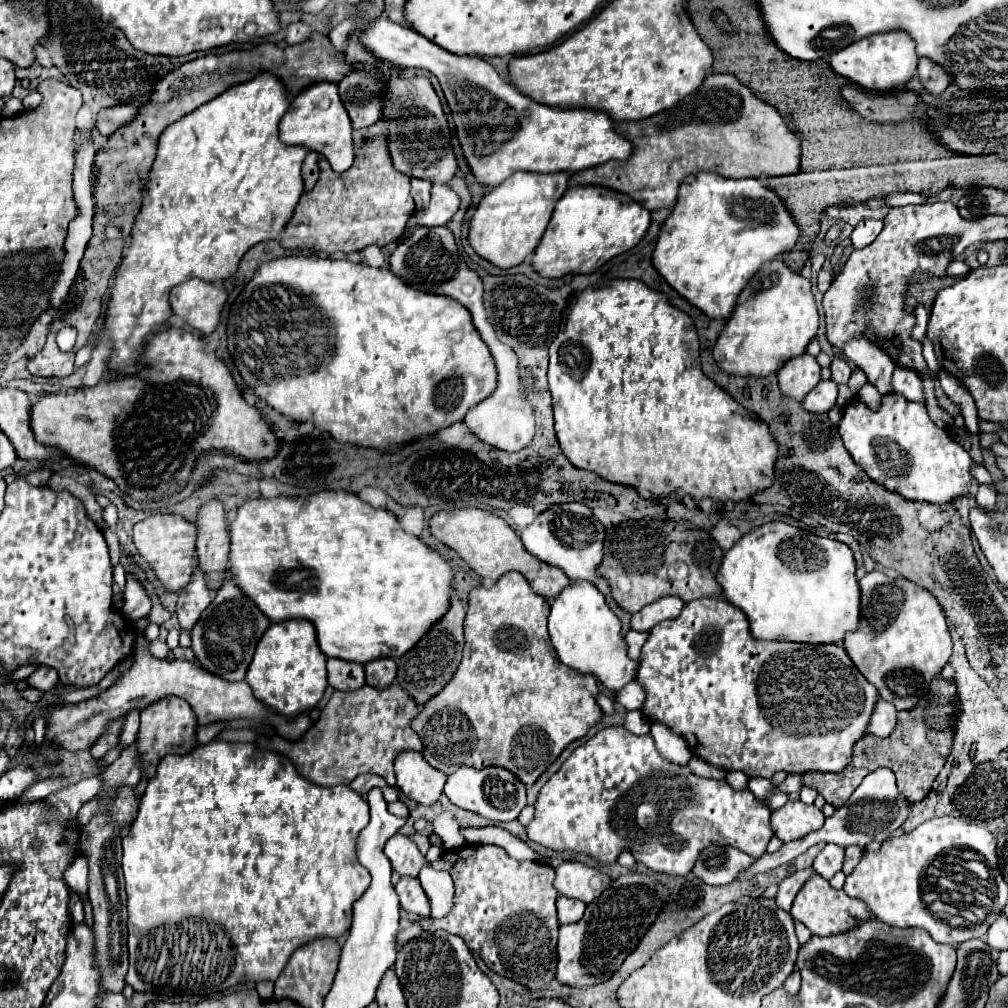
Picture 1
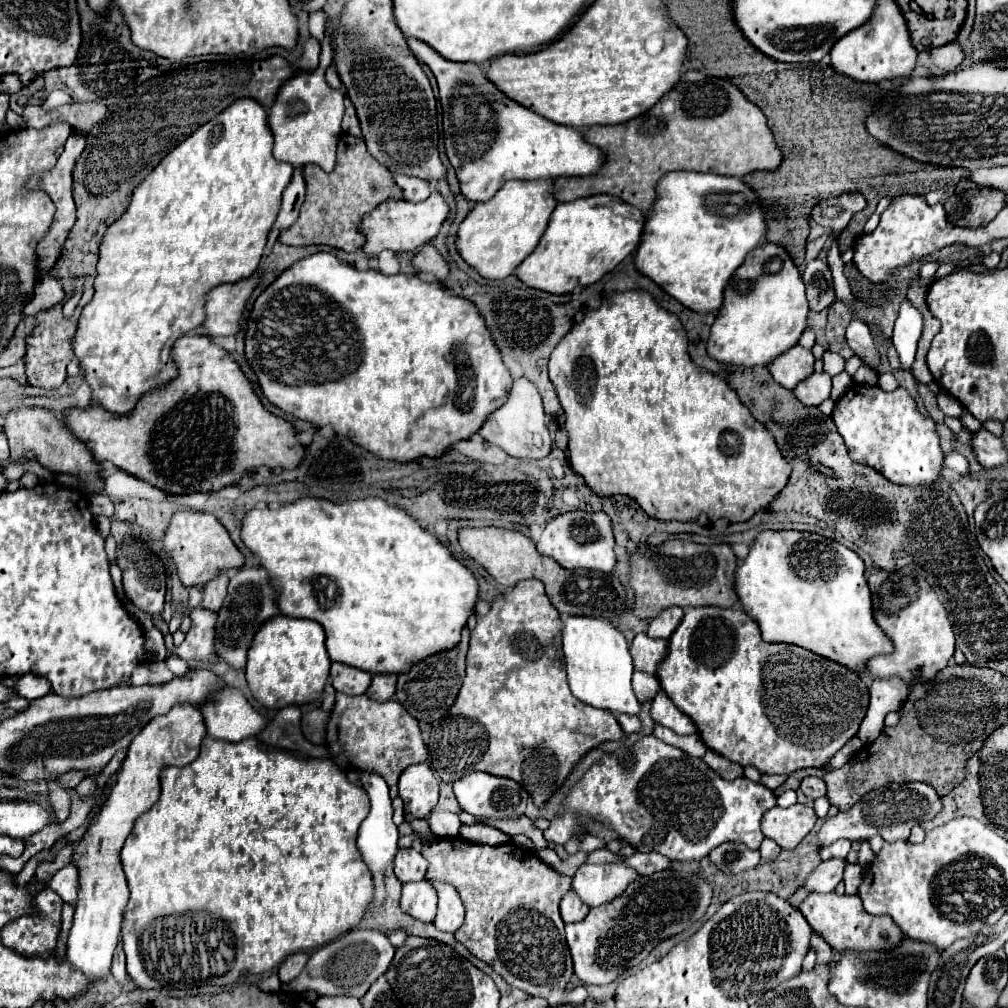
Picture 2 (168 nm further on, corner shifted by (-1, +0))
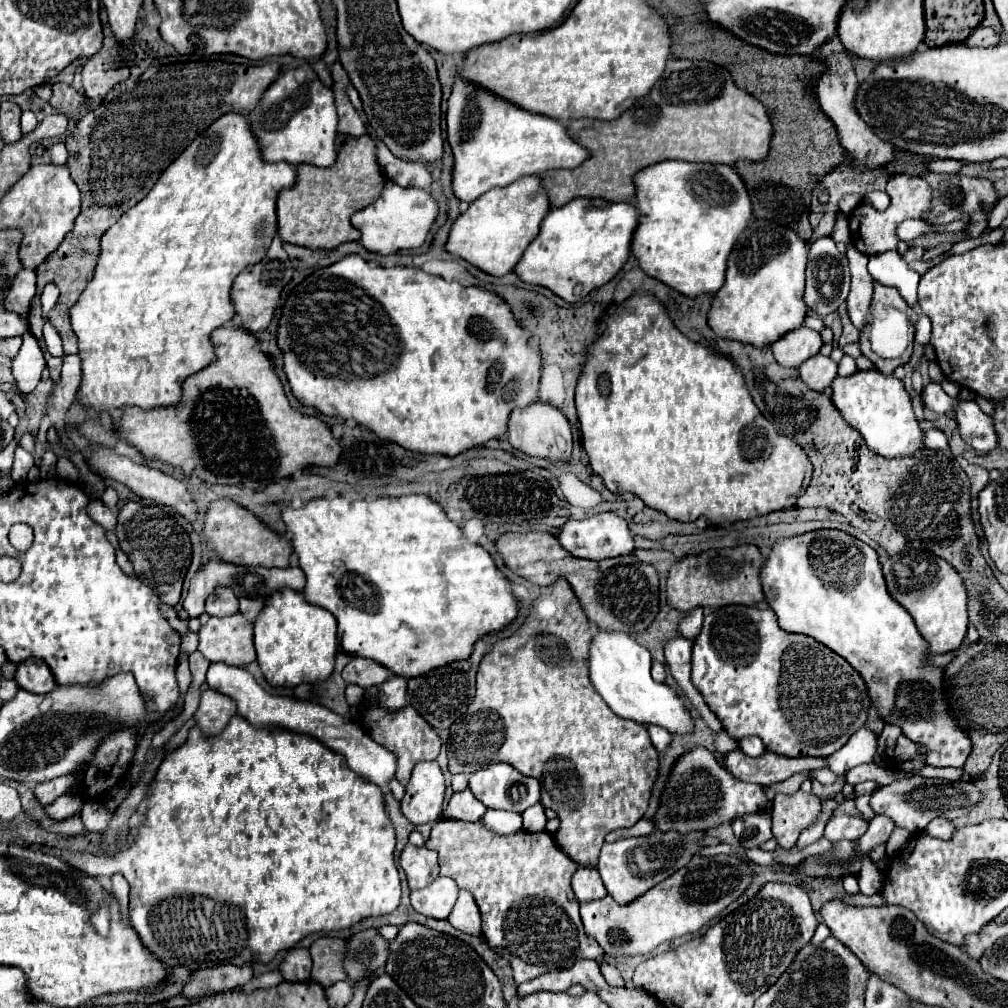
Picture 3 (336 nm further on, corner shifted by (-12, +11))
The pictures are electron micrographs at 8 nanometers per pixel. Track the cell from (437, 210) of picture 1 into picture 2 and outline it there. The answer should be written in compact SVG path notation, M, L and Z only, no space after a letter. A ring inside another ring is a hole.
M431 192L431 196L425 202L413 204L407 200L385 200L381 202L373 212L361 218L359 230L365 236L363 252L369 256L377 256L381 250L393 250L393 252L415 252L419 246L427 244L431 238L437 236L443 220L449 214L449 206L441 198L439 192Z

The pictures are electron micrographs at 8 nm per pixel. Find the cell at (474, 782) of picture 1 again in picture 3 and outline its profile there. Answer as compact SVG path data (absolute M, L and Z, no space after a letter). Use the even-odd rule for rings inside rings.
M494 763L472 773L470 791L490 809L522 813L540 801L538 781L518 773L508 763Z

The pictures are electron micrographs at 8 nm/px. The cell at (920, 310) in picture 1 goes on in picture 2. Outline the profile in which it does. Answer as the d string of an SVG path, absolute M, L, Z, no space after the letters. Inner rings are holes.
M903 300L895 320L895 330L893 330L893 346L899 352L903 370L909 370L915 360L915 350L917 350L921 332L923 332L921 312L911 302Z

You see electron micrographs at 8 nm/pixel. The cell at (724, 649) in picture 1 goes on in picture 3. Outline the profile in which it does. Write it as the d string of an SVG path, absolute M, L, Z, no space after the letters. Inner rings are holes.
M726 605L704 615L702 631L692 647L692 683L732 739L760 737L768 751L784 757L832 755L866 725L872 707L864 679L844 657L808 635L782 631L772 609L748 605Z

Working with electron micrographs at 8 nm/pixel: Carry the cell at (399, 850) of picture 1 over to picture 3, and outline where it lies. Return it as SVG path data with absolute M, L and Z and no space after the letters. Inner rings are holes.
M406 845L400 855L400 867L406 871L410 889L422 889L438 875L438 853L428 847Z

